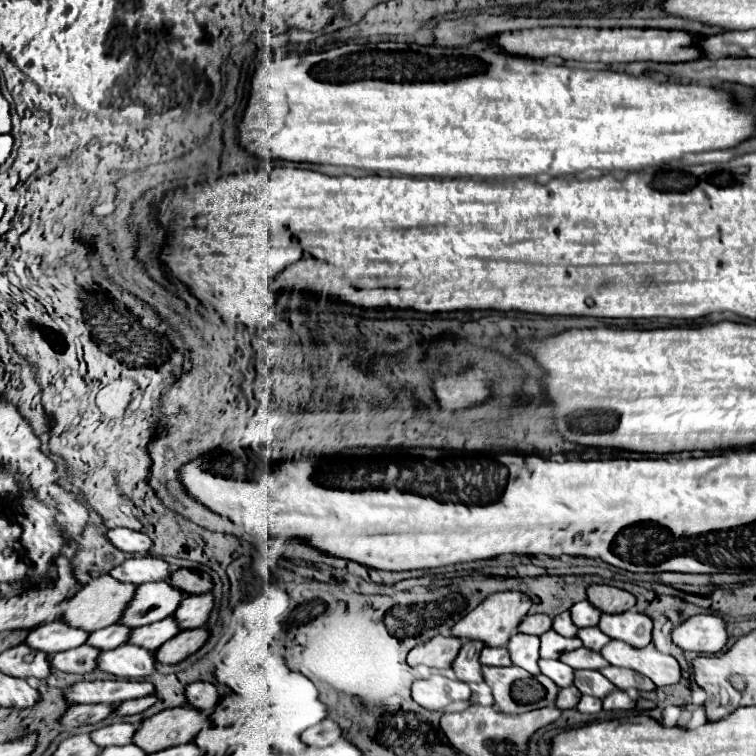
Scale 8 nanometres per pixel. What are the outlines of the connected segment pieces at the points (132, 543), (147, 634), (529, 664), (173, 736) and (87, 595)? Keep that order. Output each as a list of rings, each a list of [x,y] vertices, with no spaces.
[[[122,527],[108,531],[108,539],[112,541],[112,545],[116,545],[126,553],[150,553],[154,545],[146,533],[134,529],[122,529]]]
[[[166,617],[154,625],[144,625],[142,629],[132,629],[132,637],[130,643],[156,651],[158,647],[162,647],[168,639],[172,639],[174,635],[178,635],[178,625],[174,621],[174,617]]]
[[[516,633],[510,637],[510,643],[508,643],[512,663],[526,669],[528,673],[534,673],[534,675],[540,673],[538,649],[540,649],[540,639],[536,635]]]
[[[174,707],[146,719],[134,735],[134,745],[146,753],[156,753],[168,747],[184,745],[206,727],[206,715],[194,707]]]
[[[102,575],[98,579],[94,579],[92,583],[88,583],[86,587],[82,587],[64,607],[64,615],[62,615],[62,621],[66,621],[70,627],[76,627],[76,629],[86,629],[88,633],[96,631],[96,629],[102,629],[102,627],[108,627],[108,625],[114,625],[120,621],[122,613],[126,611],[128,603],[134,599],[134,591],[136,591],[136,585],[132,583],[122,583],[118,579],[114,579],[112,575]]]

